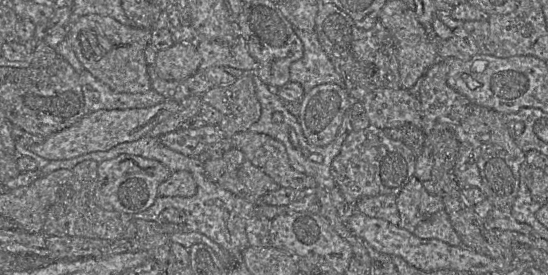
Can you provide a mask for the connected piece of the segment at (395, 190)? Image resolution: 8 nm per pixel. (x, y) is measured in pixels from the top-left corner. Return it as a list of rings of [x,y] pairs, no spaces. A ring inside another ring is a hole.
[[[370,124],[361,131],[352,131],[346,137],[339,154],[331,163],[330,172],[335,186],[339,188],[346,201],[355,206],[356,202],[362,197],[397,196],[414,175],[415,160],[416,156],[407,145],[401,141],[391,139],[385,130]]]

